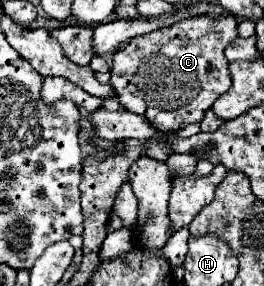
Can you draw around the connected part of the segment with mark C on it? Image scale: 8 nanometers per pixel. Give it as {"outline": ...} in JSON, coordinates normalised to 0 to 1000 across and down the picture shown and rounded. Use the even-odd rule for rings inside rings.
{"outline":[[[735,56],[689,77],[667,77],[636,98],[561,112],[492,140],[424,196],[417,287],[432,287],[432,315],[447,322],[447,350],[462,371],[508,399],[553,406],[598,455],[667,462],[689,434],[758,427],[773,392],[803,378],[803,364],[871,308],[871,238],[848,196],[864,154],[879,154],[902,126],[902,70],[886,56]]]}

